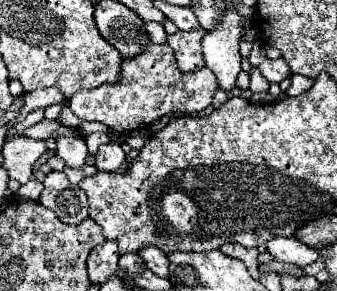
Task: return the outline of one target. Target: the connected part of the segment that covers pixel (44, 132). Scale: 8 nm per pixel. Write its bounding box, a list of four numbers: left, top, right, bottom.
[21,120,79,140]

